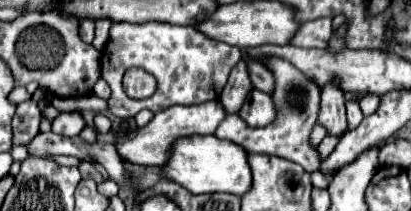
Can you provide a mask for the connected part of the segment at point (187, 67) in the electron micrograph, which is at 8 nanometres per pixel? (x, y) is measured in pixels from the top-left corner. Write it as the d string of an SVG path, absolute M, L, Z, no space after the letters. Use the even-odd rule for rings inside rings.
M113 23L111 31L109 31L109 39L111 41L107 41L105 53L101 53L101 77L111 87L111 97L107 99L109 111L119 119L133 119L141 109L149 109L153 113L159 113L171 105L177 105L177 103L193 105L193 103L217 101L221 97L221 91L227 83L231 69L237 65L237 61L243 55L243 51L239 51L237 47L231 47L231 45L219 43L219 41L211 41L209 37L201 35L193 27L179 27L179 25L169 25L169 23L141 23L141 25ZM129 67L143 67L145 71L149 71L157 79L157 91L153 97L143 99L143 101L133 101L131 97L127 97L123 93L121 79L123 79L125 69L129 69Z

